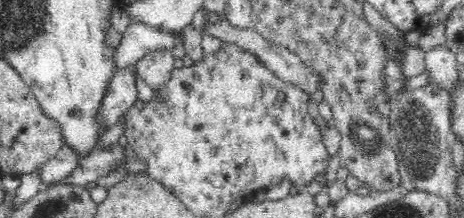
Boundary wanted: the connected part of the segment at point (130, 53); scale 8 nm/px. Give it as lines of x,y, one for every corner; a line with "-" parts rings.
133,21
123,34
117,48
113,48
115,72
136,67
137,62
155,50
170,50
182,43
178,34
163,33
153,26

